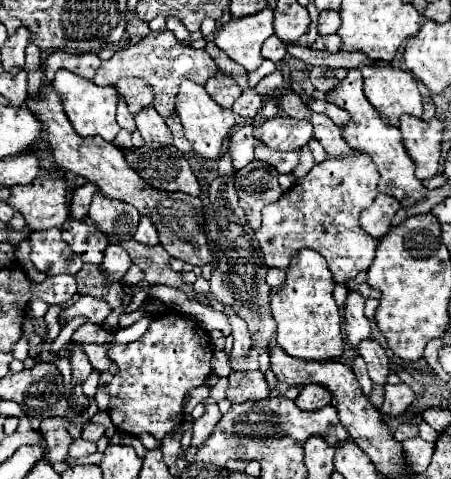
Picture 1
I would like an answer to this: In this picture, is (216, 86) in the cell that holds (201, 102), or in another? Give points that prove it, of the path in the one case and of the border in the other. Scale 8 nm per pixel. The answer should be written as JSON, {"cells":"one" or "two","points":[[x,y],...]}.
{"cells":"two","points":[[204,86],[206,92],[210,94],[212,100],[214,100],[216,104],[223,106],[225,109],[233,109]]}

